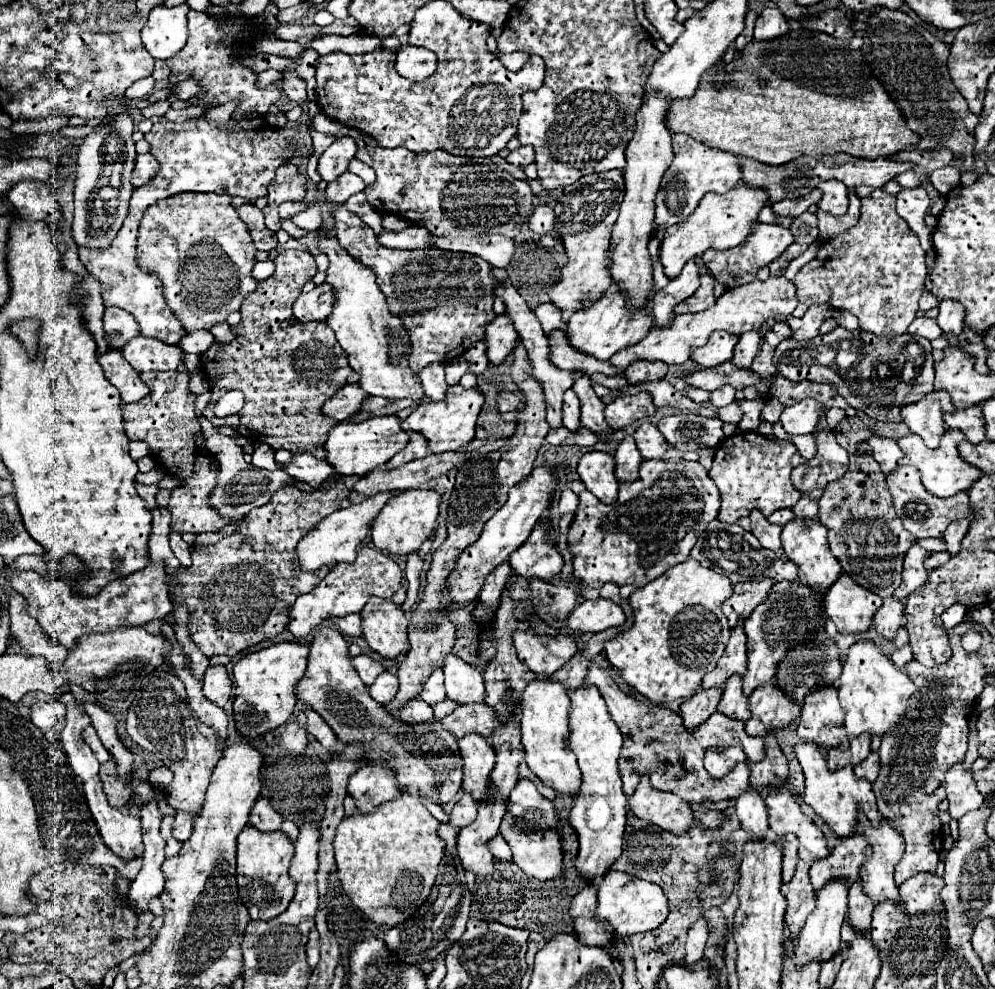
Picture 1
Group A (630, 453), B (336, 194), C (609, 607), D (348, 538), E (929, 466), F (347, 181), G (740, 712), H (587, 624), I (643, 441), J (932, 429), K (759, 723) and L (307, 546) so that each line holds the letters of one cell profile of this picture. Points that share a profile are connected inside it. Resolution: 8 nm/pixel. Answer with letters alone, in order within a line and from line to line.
A
B F
C H
D L
E
G
I
J
K

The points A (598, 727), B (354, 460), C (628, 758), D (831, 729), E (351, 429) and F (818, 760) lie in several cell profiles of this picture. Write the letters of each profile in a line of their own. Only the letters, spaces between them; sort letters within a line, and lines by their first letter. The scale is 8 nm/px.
A
B E
C
D
F

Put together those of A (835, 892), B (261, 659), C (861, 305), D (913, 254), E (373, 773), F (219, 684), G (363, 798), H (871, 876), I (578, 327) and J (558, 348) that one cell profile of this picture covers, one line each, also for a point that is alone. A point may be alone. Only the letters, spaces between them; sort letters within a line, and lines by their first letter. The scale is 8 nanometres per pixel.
A
B
C D
E G
F
H
I
J

